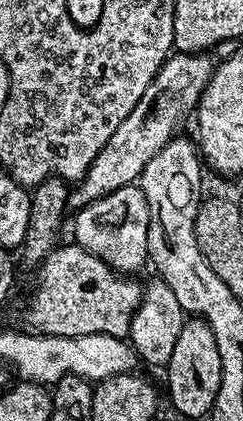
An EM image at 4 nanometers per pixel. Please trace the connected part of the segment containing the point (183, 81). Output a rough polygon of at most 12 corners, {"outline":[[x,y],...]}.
{"outline":[[174,52],[71,189],[74,208],[137,183],[210,83]]}

